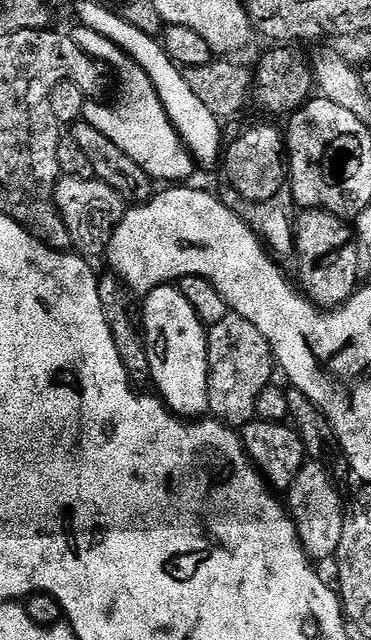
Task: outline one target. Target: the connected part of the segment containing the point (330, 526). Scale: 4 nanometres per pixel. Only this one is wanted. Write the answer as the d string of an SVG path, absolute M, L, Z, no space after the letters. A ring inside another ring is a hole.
M308 461L300 468L294 477L292 486L286 492L286 510L296 527L296 536L300 539L300 546L309 560L331 560L338 549L338 541L342 541L342 529L346 514L345 504L340 504L340 495L323 467L323 462Z

